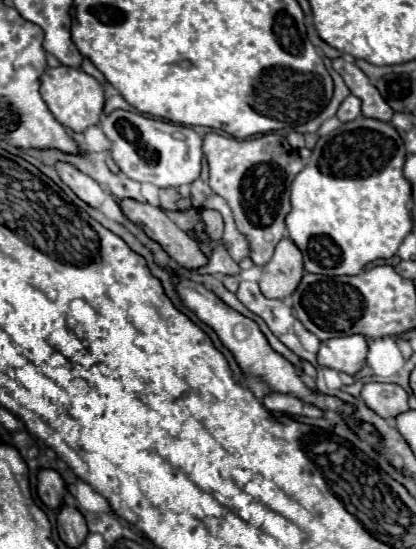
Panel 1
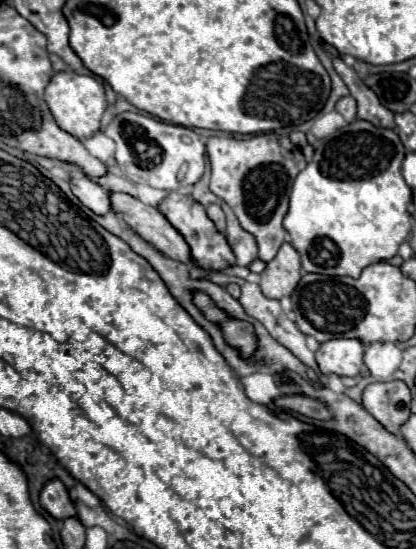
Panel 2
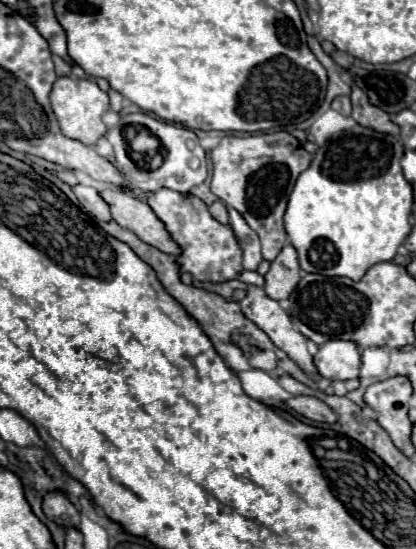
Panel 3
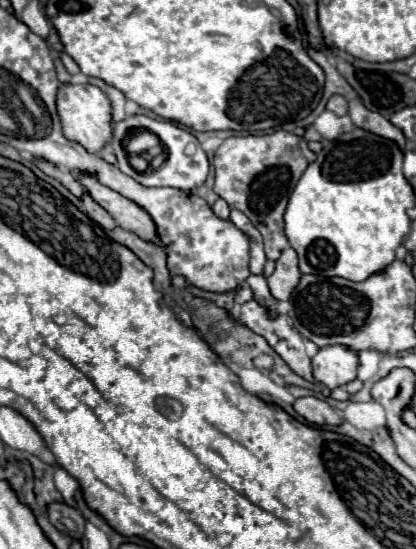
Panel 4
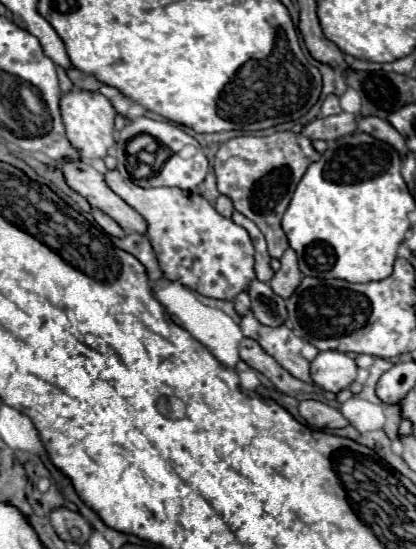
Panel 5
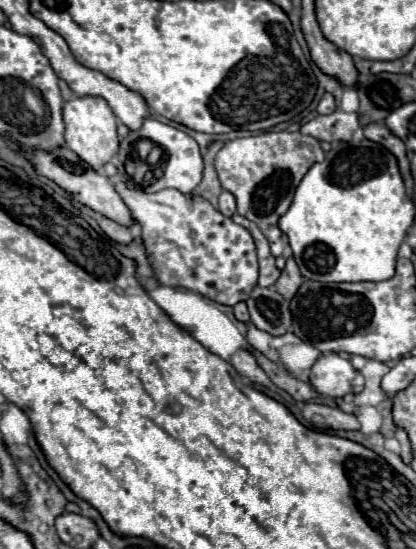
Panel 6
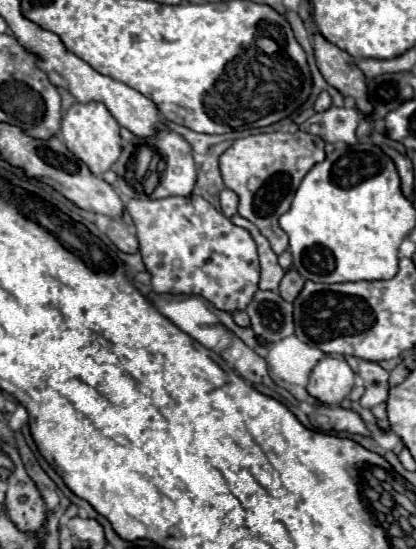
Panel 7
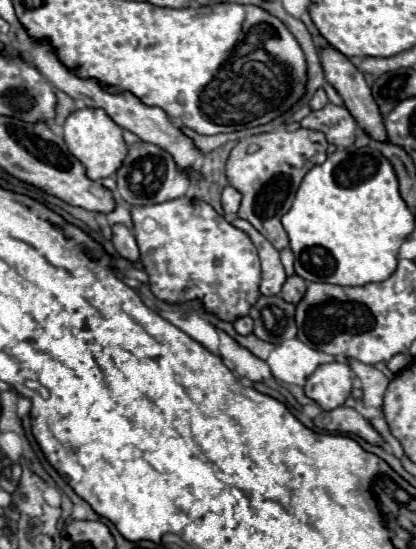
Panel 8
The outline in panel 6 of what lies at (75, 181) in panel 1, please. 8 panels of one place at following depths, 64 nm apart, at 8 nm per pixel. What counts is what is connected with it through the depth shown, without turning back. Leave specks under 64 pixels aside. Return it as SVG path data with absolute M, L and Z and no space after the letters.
M100 218L100 228L104 230L104 234L120 244L128 244L132 240L132 234L130 234L130 228L114 222L114 220L108 220L108 218Z

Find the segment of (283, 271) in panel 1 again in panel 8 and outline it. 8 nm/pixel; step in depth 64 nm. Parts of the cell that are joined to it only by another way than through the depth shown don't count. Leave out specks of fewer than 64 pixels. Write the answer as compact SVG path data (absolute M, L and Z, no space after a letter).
M294 274L294 276L288 276L288 278L286 278L280 296L282 296L286 302L290 302L290 304L298 304L300 298L304 296L304 292L306 292L306 280Z

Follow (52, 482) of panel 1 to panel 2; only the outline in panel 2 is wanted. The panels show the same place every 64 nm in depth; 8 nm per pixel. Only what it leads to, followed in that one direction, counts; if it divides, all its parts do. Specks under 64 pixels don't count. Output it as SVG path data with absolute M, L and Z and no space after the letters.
M52 480L52 484L44 484L44 492L40 492L40 504L58 520L76 516L68 490L60 480Z

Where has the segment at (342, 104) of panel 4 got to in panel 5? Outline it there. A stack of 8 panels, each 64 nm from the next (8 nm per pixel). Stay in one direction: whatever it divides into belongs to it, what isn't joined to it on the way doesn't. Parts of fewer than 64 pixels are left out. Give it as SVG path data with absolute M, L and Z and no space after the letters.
M328 96L326 100L324 100L324 104L322 104L322 114L324 116L332 116L332 114L340 114L342 112L342 108L340 108L340 100L338 100L338 96Z

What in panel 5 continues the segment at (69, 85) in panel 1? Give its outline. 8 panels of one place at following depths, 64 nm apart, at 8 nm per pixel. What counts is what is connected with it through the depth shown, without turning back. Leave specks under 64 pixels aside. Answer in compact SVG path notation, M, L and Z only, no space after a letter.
M72 88L70 92L64 92L60 98L60 112L66 128L66 138L74 148L80 150L82 158L94 160L94 158L104 158L108 148L114 146L114 116L116 110L112 102L102 96L100 92L92 90L80 90Z

